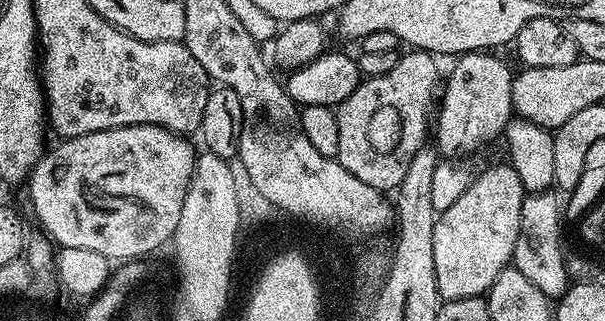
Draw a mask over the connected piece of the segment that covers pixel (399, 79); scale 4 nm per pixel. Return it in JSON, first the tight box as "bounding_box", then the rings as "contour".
{"bounding_box":[335,49,439,193],"contour":[[[409,49],[404,53],[406,55],[402,54],[389,72],[379,77],[362,78],[355,93],[351,93],[351,97],[347,97],[347,101],[343,101],[335,109],[339,125],[339,153],[336,158],[343,169],[347,169],[347,173],[355,173],[359,181],[367,181],[367,185],[382,193],[400,188],[403,177],[407,174],[407,165],[411,165],[411,157],[415,157],[415,153],[426,146],[425,130],[428,127],[430,130],[431,112],[439,91],[438,60],[428,51]]]}

